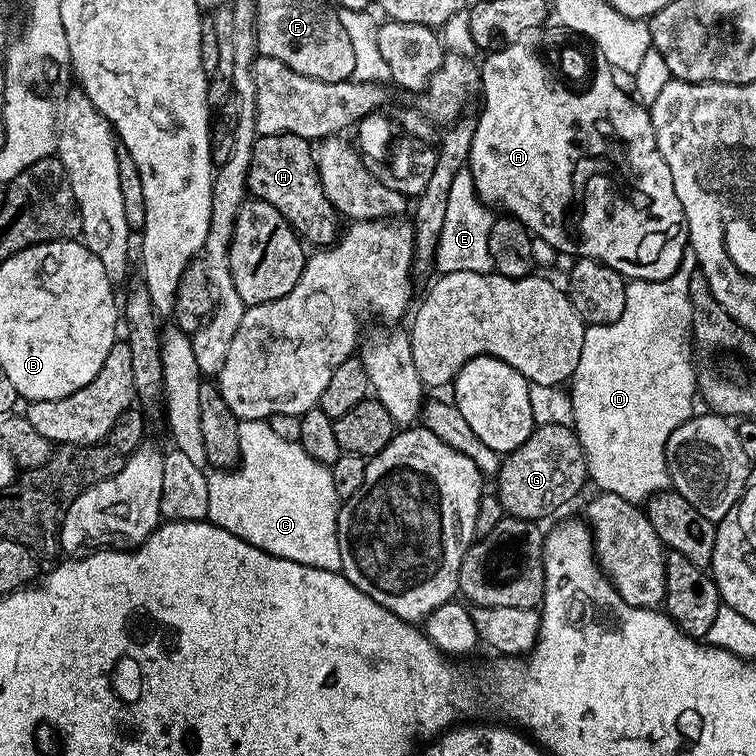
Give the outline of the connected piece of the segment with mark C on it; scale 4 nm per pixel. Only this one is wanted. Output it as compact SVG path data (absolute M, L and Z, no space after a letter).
M242 420L238 426L240 459L231 470L216 470L208 476L209 510L207 519L222 530L258 546L272 556L306 566L339 572L342 554L338 546L336 519L342 498L334 490L329 465L319 464L300 444L285 442L270 430L267 420Z

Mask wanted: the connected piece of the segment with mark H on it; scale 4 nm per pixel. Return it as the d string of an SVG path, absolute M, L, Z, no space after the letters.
M298 134L258 135L253 146L248 174L249 193L255 199L270 202L270 206L278 209L301 233L312 232L338 216L324 193L316 158L313 145Z

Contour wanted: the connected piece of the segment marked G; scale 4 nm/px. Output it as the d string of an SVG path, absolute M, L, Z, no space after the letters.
M542 425L533 428L530 438L522 442L501 459L500 471L495 477L495 495L500 497L502 506L508 516L517 516L523 520L543 521L543 516L559 510L563 504L568 504L589 483L588 463L582 450L582 442L576 437L575 431L566 425Z

